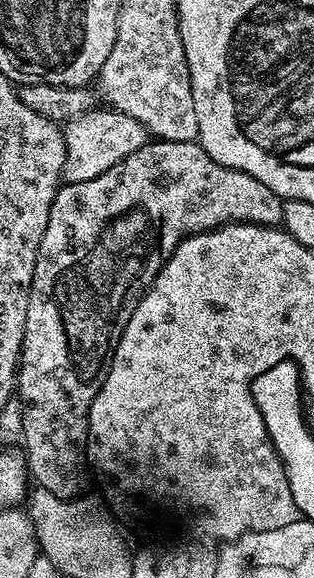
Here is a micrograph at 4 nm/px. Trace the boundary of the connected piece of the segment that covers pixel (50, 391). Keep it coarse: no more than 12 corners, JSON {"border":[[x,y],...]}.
{"border":[[152,140],[53,199],[17,400],[78,498],[125,323],[186,237],[284,198]]}

